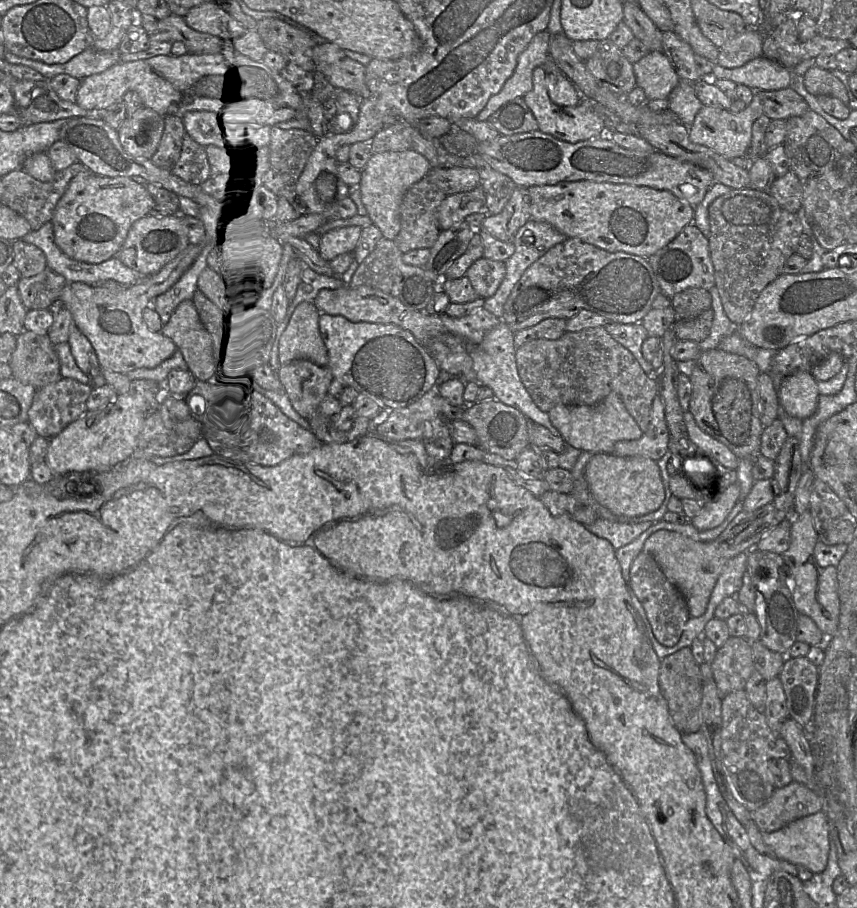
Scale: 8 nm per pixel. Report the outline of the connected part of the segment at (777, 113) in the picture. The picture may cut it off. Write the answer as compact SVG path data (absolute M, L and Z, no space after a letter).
M792 87L757 92L762 100L764 114L771 120L787 120L809 110L806 100Z

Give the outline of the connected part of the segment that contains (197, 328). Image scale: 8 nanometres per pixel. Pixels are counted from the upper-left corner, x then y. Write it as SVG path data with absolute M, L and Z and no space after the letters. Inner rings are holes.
M192 299L177 306L161 332L176 345L196 380L213 382L213 344Z

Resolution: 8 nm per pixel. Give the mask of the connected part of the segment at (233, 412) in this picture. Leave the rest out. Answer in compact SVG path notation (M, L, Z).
M220 392L211 409L198 421L212 454L239 462L273 466L295 454L306 454L320 442L313 433L287 418L263 395Z

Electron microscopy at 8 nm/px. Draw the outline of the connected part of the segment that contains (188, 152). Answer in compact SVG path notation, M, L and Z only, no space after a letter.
M185 135L180 157L170 172L194 185L200 185L208 180L211 171L205 147Z

